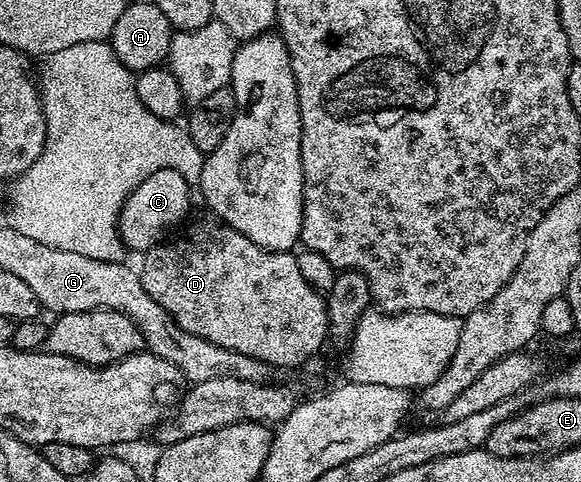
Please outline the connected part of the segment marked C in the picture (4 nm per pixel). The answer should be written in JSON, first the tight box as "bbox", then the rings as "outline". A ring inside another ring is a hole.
{"bbox":[118,170,192,254],"outline":[[[156,170],[156,174],[148,174],[148,178],[144,178],[144,182],[140,182],[132,194],[128,194],[122,215],[118,217],[118,235],[122,237],[122,243],[131,253],[137,254],[145,254],[154,244],[162,243],[168,234],[173,233],[187,219],[190,192],[192,185],[184,182],[176,170]]]}

